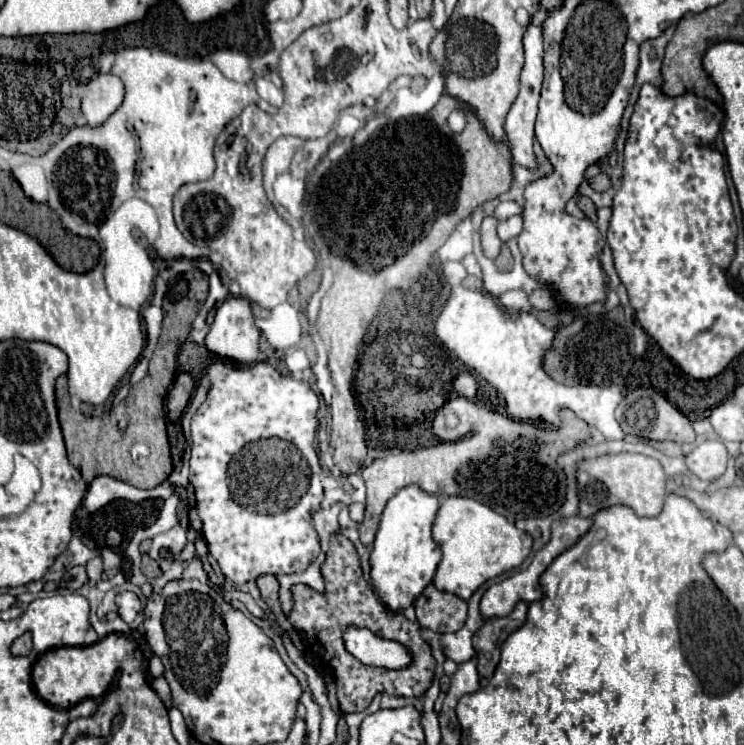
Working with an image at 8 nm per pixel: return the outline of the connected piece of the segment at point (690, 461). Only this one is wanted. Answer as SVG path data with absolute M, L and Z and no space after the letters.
M704 441L686 455L688 469L704 481L714 481L726 471L728 451L722 441Z

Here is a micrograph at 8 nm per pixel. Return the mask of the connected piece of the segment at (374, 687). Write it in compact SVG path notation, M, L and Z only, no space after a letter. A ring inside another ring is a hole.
M336 531L330 537L330 549L328 549L326 561L322 565L322 575L326 581L324 593L318 593L308 585L300 585L300 583L292 585L294 606L286 617L294 625L294 629L298 629L306 636L303 638L308 648L316 648L316 650L309 651L316 652L316 656L322 660L324 667L332 669L332 675L336 681L336 697L340 701L340 711L342 713L360 713L372 703L372 699L378 693L388 693L394 697L422 697L428 691L428 687L434 679L434 671L436 671L436 659L432 655L432 649L420 637L418 623L408 621L402 613L390 613L380 605L372 587L366 583L366 579L362 579L362 569L360 569L360 559L358 559L356 547L340 531ZM348 627L366 627L366 629L374 631L376 637L404 641L404 645L414 655L414 663L400 671L388 671L388 669L380 669L380 667L362 665L344 647L342 633Z

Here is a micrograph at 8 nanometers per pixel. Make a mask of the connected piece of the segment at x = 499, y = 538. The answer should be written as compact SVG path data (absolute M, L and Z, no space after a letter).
M446 497L442 501L432 525L432 537L442 549L442 561L432 583L464 601L488 579L520 567L532 551L532 537L516 529L514 521L468 497Z

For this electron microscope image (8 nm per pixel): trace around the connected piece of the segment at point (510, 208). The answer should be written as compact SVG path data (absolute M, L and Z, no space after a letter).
M504 201L504 203L500 203L500 205L496 207L494 217L496 217L498 221L504 221L504 219L508 219L508 217L512 217L512 215L518 215L520 211L522 211L522 207L520 207L518 203L514 203L514 201Z

